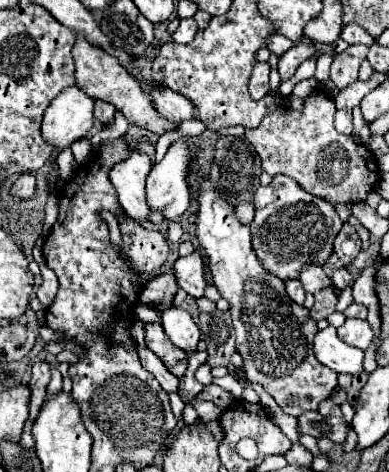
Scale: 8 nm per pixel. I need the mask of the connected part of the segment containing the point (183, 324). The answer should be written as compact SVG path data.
M171 307L161 313L161 323L165 335L175 347L185 353L195 353L199 343L199 327L195 319L181 307Z

